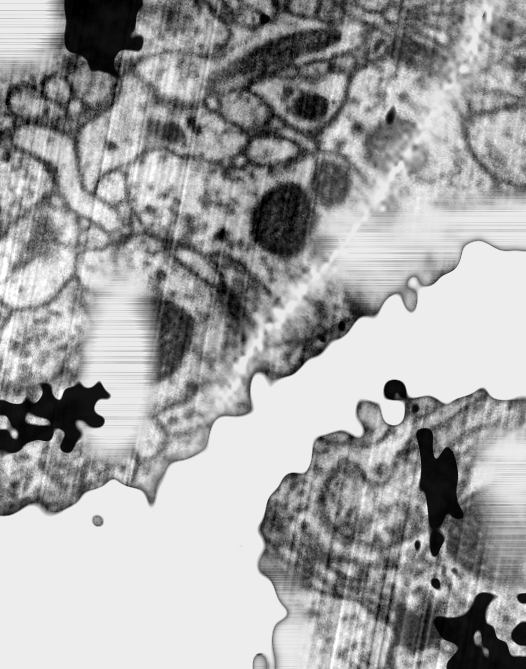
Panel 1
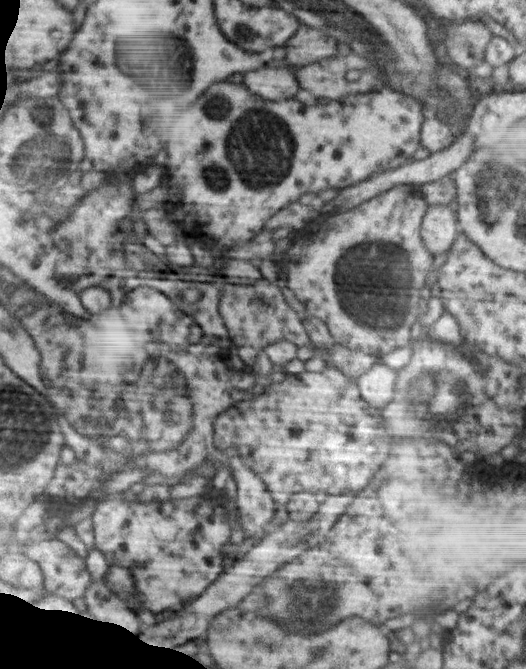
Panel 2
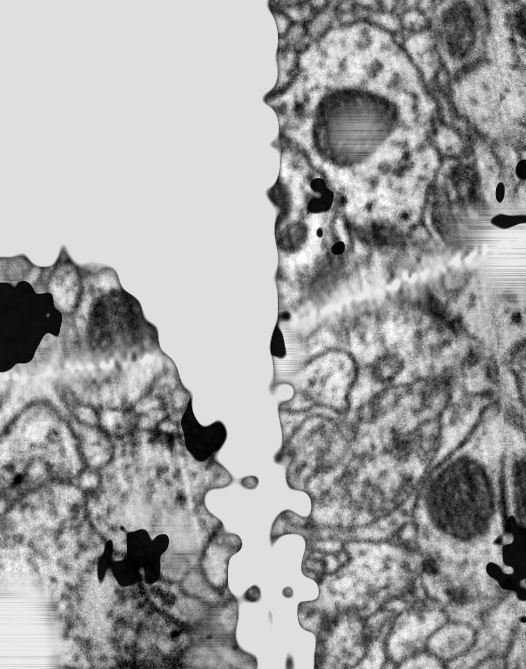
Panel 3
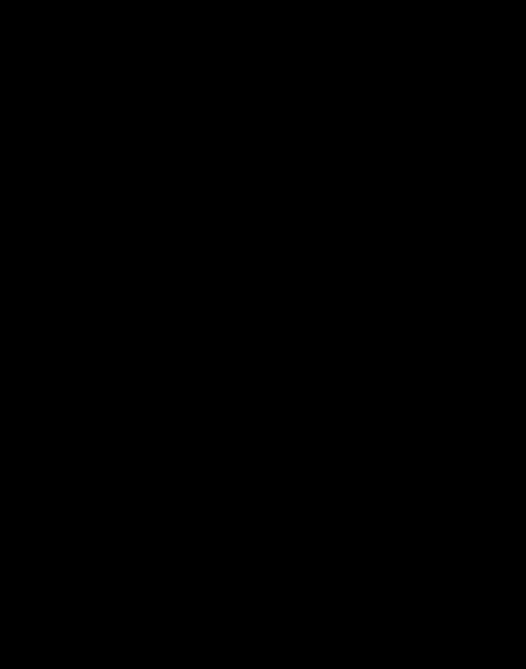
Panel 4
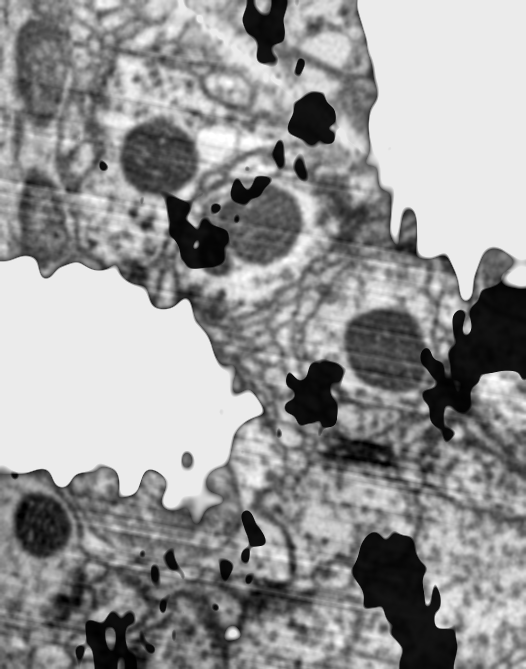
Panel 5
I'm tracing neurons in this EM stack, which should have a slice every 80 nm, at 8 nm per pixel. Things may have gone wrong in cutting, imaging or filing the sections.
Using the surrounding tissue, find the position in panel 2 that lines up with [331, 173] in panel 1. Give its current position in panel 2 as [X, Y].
[223, 98]

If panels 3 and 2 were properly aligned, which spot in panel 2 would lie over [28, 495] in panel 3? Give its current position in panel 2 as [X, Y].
[442, 439]

